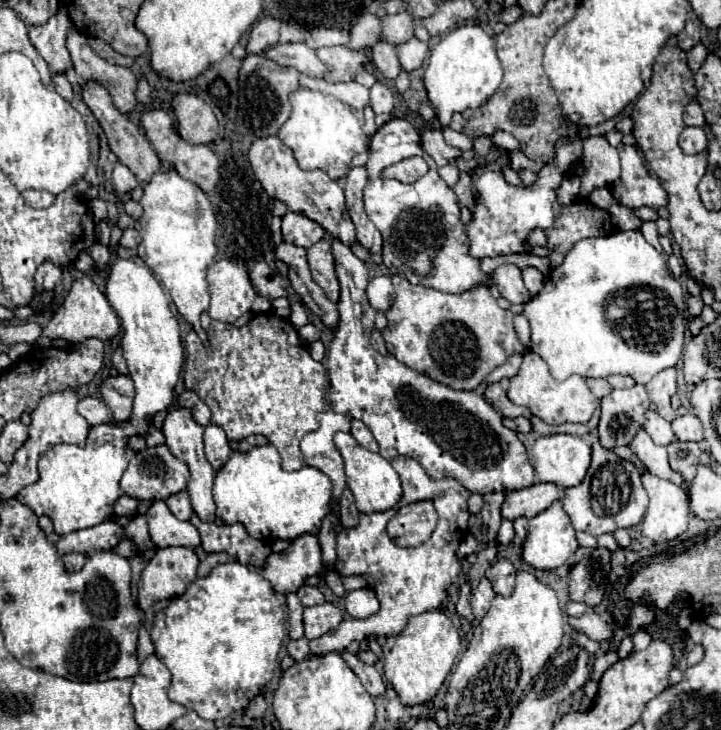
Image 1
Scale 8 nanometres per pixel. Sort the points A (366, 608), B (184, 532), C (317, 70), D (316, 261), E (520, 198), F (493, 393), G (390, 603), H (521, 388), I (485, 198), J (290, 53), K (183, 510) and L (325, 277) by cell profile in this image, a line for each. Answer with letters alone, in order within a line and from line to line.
A
B
C J
D L
E I
F
G
H
K

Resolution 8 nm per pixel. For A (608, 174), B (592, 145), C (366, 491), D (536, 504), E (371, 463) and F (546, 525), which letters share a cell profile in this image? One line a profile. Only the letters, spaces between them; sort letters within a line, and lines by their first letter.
A B
C E
D
F

